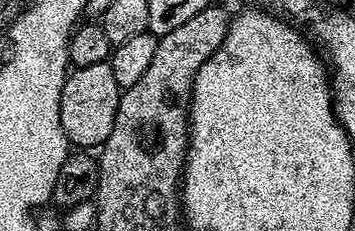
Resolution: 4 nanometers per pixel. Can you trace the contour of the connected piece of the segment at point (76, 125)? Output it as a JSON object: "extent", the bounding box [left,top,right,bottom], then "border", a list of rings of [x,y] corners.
{"extent":[60,63,121,150],"border":[[[111,63],[82,66],[69,71],[60,95],[60,121],[69,145],[80,150],[96,150],[104,145],[114,130],[121,91],[118,82],[114,82]]]}

